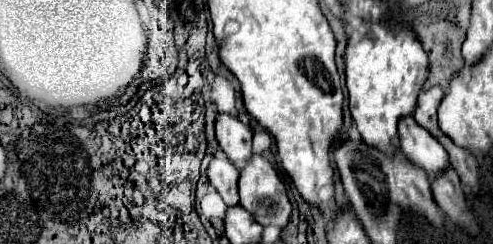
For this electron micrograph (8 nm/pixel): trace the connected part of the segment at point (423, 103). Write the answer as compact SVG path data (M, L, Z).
M430 87L428 91L422 91L418 95L418 103L416 103L416 109L414 109L414 117L416 117L416 121L422 127L426 127L428 131L432 131L432 135L436 139L440 139L444 145L450 147L450 139L444 137L444 133L440 131L438 121L436 121L436 111L438 111L438 103L442 101L442 95L444 95L444 91L440 87Z

